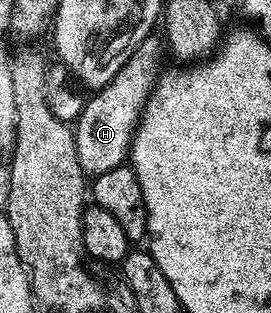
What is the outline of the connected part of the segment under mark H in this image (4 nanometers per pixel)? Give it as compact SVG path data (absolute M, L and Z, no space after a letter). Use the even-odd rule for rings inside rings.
M151 33L128 57L128 61L108 81L106 87L99 87L94 95L85 100L80 117L73 128L76 141L76 157L87 176L108 173L108 169L116 169L127 162L130 148L134 141L134 132L142 121L142 112L146 103L158 86L162 67L162 51L164 55L164 39L161 34Z

